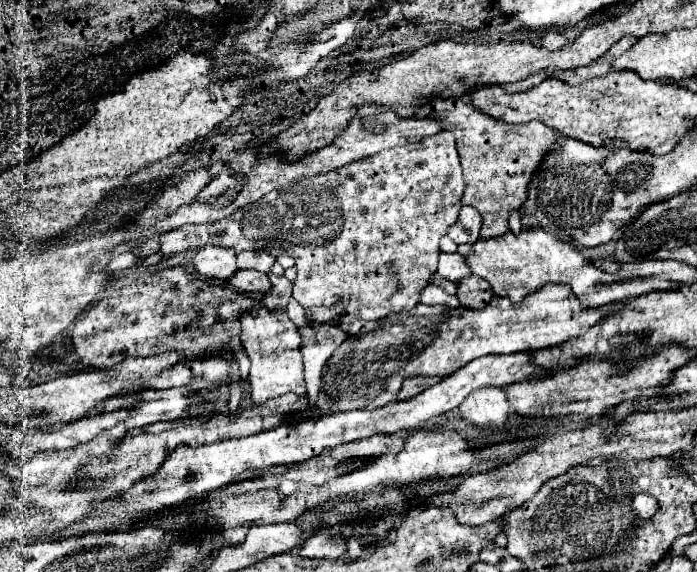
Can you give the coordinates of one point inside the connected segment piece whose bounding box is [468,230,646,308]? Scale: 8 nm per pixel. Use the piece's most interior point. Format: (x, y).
(514, 265)

